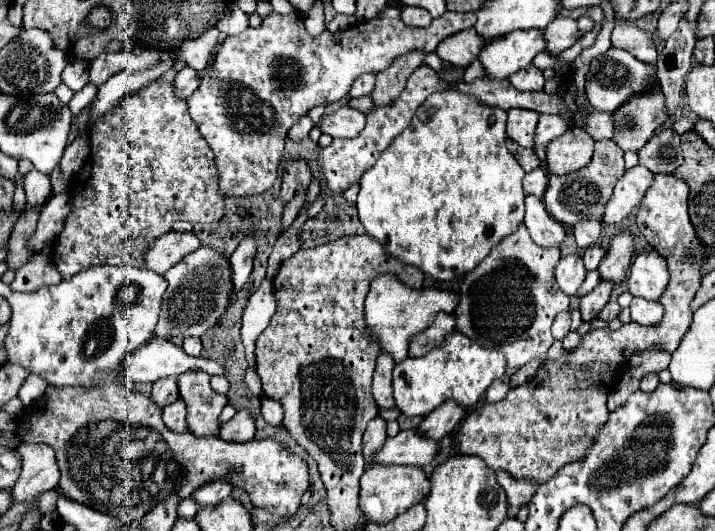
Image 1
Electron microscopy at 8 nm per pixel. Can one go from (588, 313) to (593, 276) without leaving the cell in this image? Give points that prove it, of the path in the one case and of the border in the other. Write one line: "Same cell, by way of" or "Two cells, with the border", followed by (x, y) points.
Two cells, with the border (581, 298), (585, 294), (591, 293), (599, 285), (599, 282), (601, 281)

